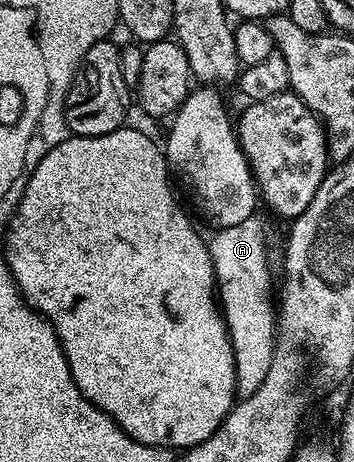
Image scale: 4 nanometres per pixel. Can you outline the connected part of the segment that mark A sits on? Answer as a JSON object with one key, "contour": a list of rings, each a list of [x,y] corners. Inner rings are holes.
{"contour":[[[255,214],[246,217],[246,221],[240,222],[239,225],[221,227],[208,243],[208,251],[212,254],[212,264],[216,274],[216,293],[220,313],[224,316],[228,340],[234,353],[235,394],[240,397],[254,393],[254,389],[258,389],[258,385],[266,381],[266,373],[274,357],[278,334],[278,315],[274,310],[274,293],[272,297],[272,267],[268,264],[268,235],[264,232],[264,223],[260,218],[259,214]]]}

